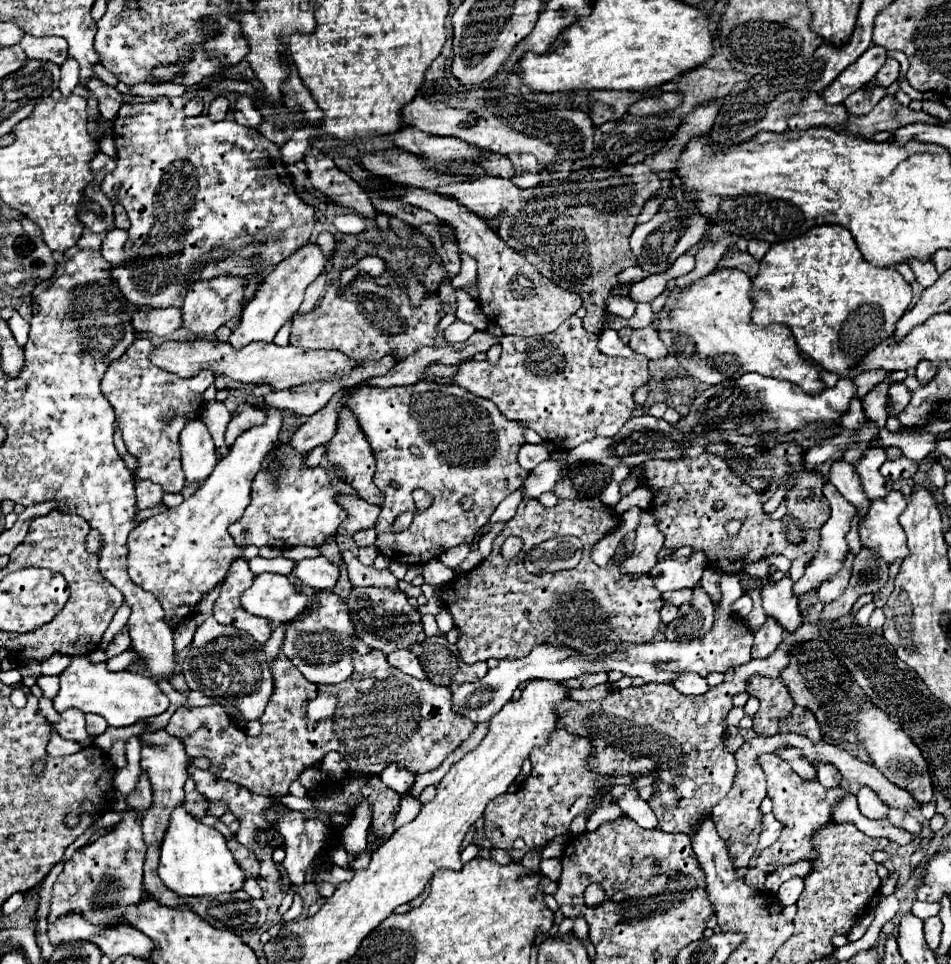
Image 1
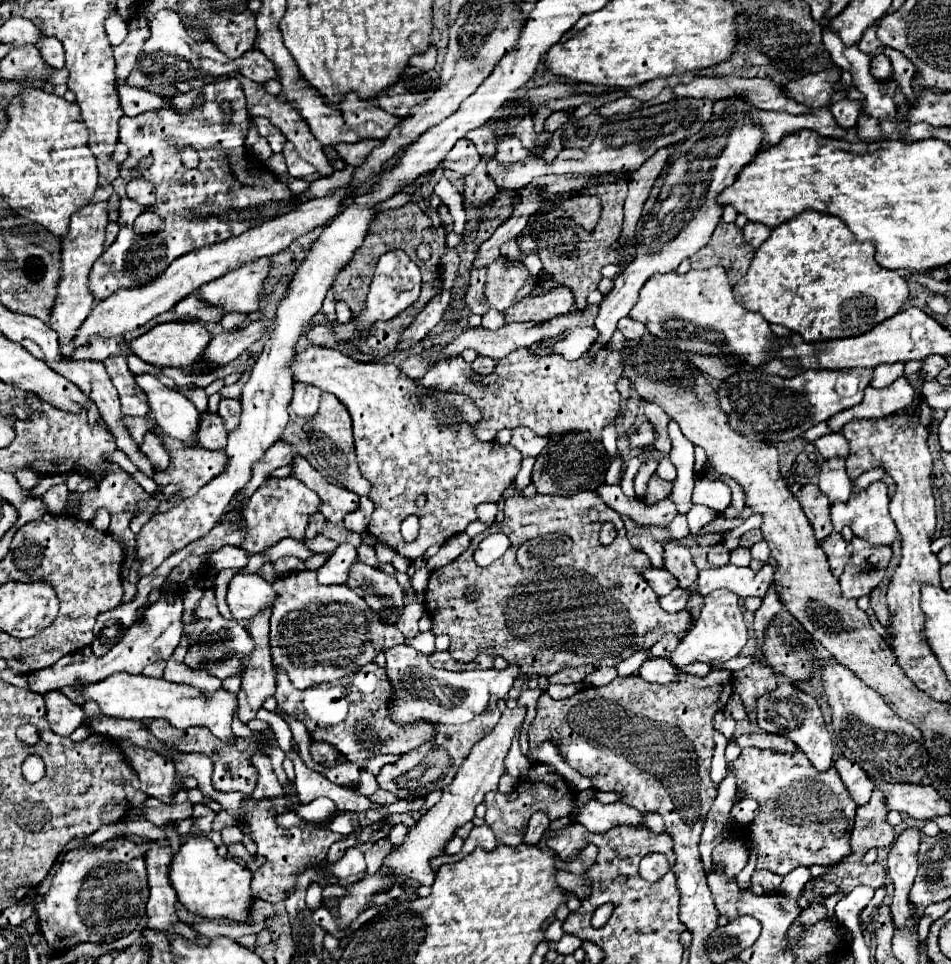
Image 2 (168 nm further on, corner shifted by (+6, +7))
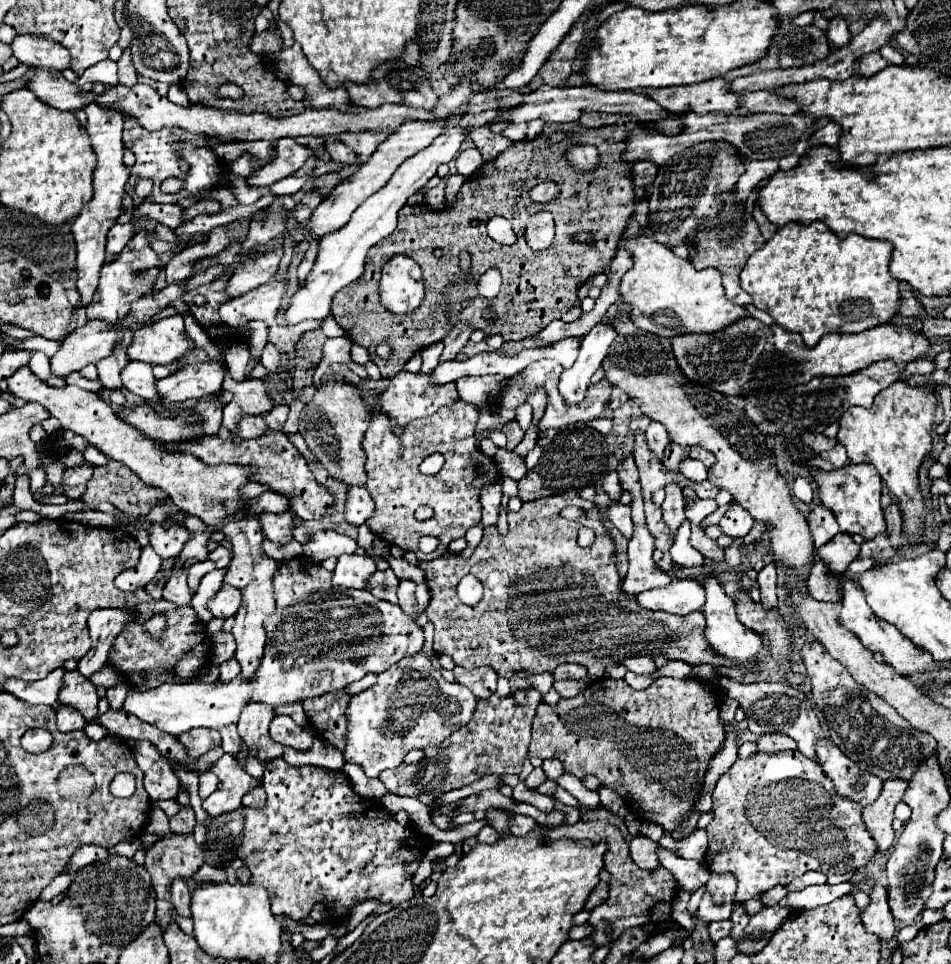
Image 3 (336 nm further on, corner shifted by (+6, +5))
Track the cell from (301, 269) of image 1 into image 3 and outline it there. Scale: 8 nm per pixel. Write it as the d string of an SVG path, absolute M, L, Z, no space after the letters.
M208 360L196 366L184 366L182 370L170 374L156 382L158 394L164 398L164 404L184 402L188 398L202 398L222 390L226 364L220 360Z

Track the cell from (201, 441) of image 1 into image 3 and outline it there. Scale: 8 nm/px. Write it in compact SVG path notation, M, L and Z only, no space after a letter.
M130 362L122 370L122 384L136 396L144 396L144 400L160 404L162 398L158 398L156 390L156 378L152 374L152 366L146 362Z

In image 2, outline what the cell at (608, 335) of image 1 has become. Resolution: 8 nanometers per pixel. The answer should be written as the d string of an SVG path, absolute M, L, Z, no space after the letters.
M570 328L570 332L554 342L554 344L532 344L530 352L538 356L548 356L548 354L560 354L566 360L578 360L582 354L588 352L590 344L594 344L594 338L598 338L598 332L594 328Z

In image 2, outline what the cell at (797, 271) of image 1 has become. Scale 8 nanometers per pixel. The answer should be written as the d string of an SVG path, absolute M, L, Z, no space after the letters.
M802 212L772 230L768 240L756 250L748 272L738 280L734 296L744 308L760 312L770 324L786 326L806 342L858 336L898 314L908 298L906 278L876 264L874 254L874 244L858 242L842 220L828 214Z

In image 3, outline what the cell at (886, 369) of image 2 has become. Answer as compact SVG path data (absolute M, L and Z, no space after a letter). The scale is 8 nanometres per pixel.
M920 358L920 360L908 362L906 364L906 370L902 370L902 372L906 376L910 376L910 374L930 374L932 370L934 370L934 364L928 358Z

